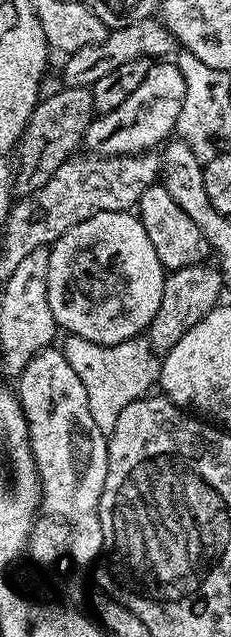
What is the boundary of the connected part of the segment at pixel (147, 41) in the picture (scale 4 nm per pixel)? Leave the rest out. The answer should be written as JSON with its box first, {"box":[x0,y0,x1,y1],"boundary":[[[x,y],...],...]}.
{"box":[62,18,176,88],"boundary":[[[144,18],[127,25],[126,28],[110,31],[107,40],[102,44],[89,45],[87,48],[77,49],[73,54],[68,55],[64,59],[62,83],[69,87],[91,88],[100,77],[107,76],[112,69],[119,68],[120,65],[127,64],[130,60],[167,58],[176,51],[176,48],[176,38],[161,24],[160,19]]]}

